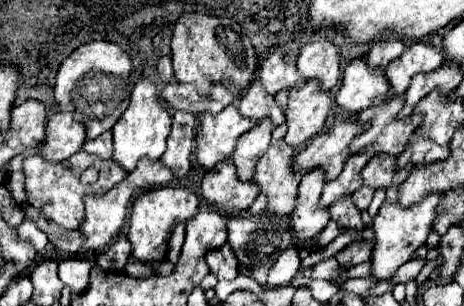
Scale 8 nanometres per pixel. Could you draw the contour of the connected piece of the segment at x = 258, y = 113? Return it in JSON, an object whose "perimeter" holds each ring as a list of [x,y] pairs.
{"perimeter":[[[254,80],[246,94],[240,100],[240,112],[242,116],[260,122],[262,118],[270,118],[272,126],[284,124],[284,112],[278,108],[274,96],[266,96],[266,90],[262,88],[260,80]]]}

